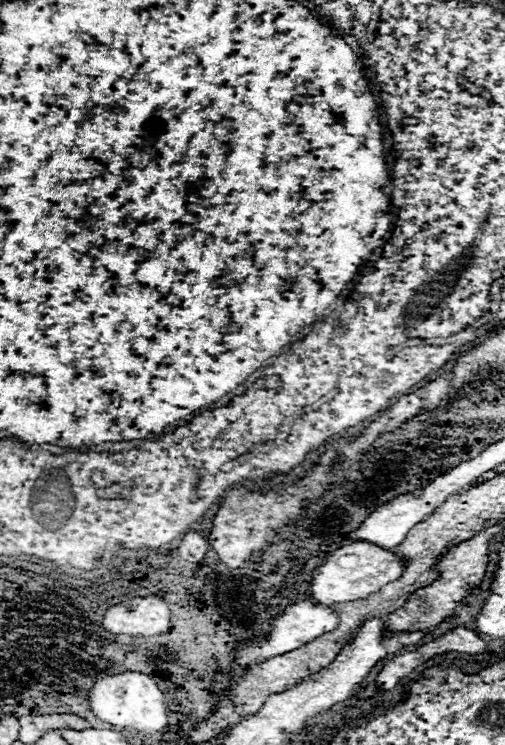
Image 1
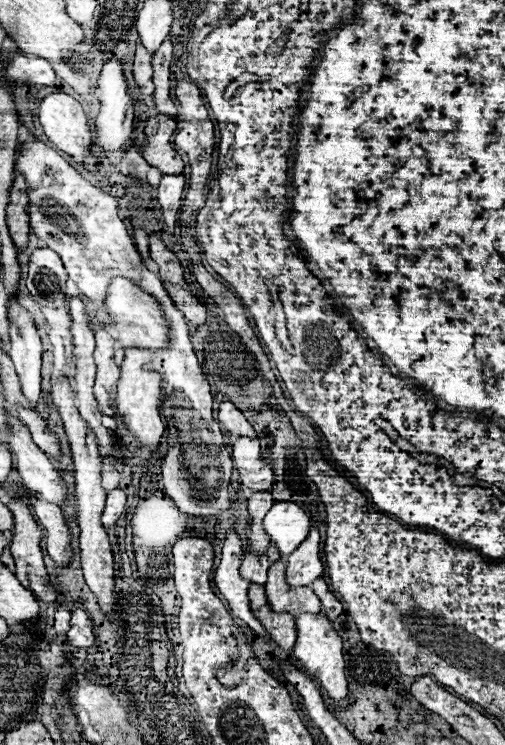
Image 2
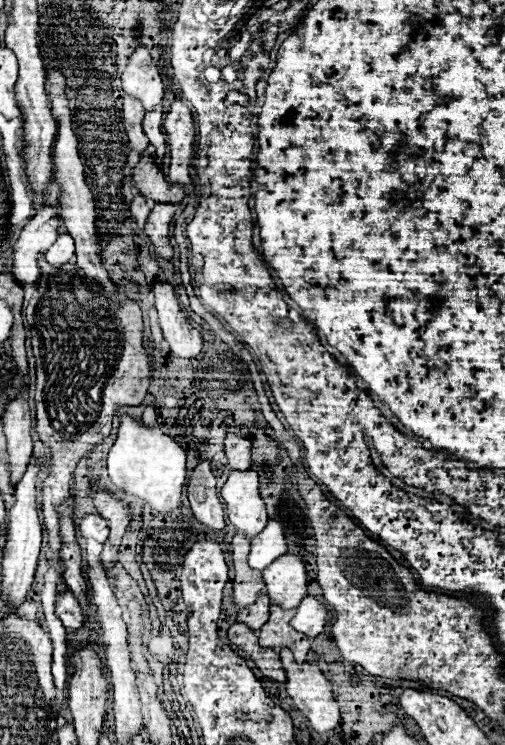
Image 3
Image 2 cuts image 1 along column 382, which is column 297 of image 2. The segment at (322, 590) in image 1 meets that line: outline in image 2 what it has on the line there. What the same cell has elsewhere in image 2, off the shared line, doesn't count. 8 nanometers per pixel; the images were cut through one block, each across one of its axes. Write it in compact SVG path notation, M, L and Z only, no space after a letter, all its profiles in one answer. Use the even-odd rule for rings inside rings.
M312 528L304 544L298 546L288 556L286 580L290 586L310 586L324 572L324 564L320 558L320 534L318 528Z

